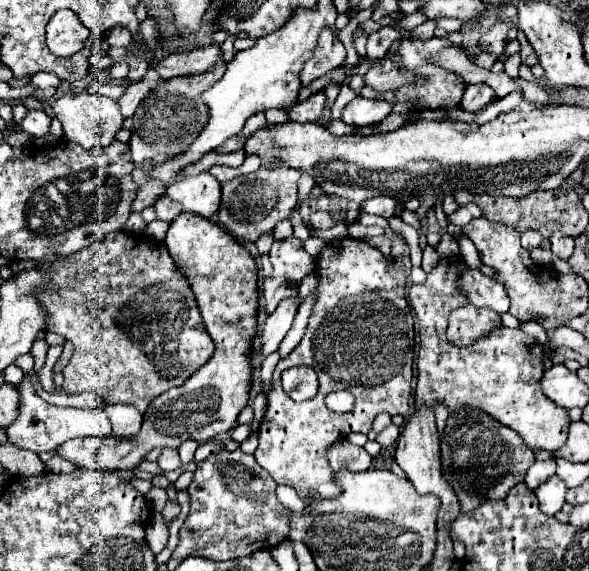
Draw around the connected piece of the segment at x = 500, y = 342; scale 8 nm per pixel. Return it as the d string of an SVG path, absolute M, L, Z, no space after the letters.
M443 258L425 284L409 286L409 304L419 320L419 358L417 358L417 396L415 406L435 406L441 400L449 410L461 406L481 408L501 424L513 428L531 450L559 450L565 444L571 424L569 412L555 402L549 402L541 390L543 348L525 336L521 330L497 328L473 346L457 348L447 336L447 318L451 310L465 306L465 296L459 292L459 258Z

